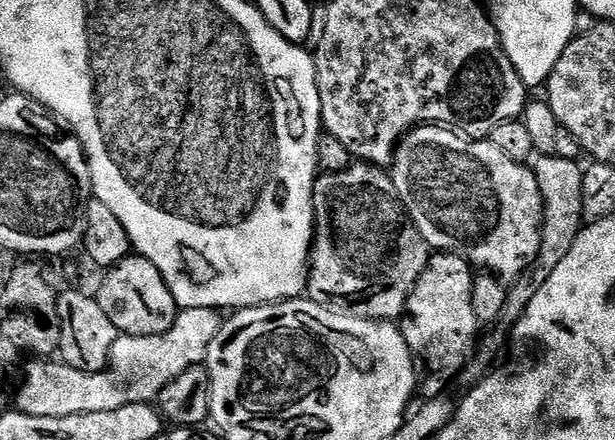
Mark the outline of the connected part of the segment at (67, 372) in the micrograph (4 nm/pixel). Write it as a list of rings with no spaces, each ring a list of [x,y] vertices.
[[[179,310],[172,328],[160,332],[160,336],[124,334],[118,337],[116,344],[112,344],[106,369],[95,374],[85,374],[58,360],[30,360],[18,390],[17,413],[63,418],[88,412],[112,412],[112,408],[124,408],[124,404],[153,403],[176,376],[205,363],[208,348],[216,340],[223,321],[223,315],[216,310]]]

